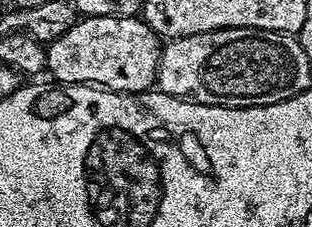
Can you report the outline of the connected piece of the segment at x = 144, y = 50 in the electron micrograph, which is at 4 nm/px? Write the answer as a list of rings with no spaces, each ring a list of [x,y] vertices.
[[[82,17],[60,39],[45,46],[46,69],[62,85],[92,85],[114,93],[145,93],[155,88],[163,42],[137,17]]]

